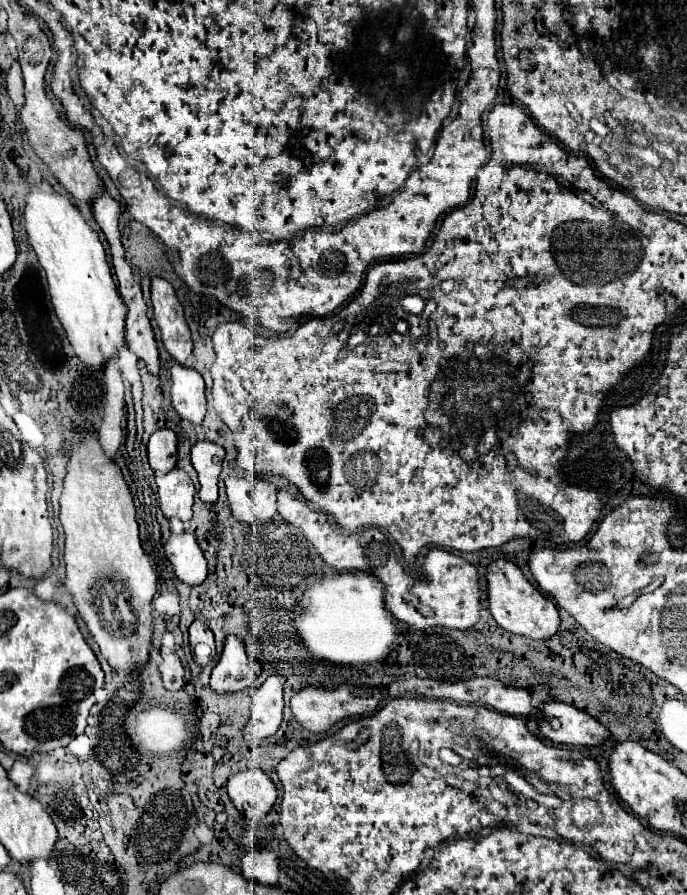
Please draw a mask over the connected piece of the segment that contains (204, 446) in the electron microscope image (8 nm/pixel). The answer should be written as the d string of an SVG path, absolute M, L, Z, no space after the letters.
M202 440L192 446L192 464L198 472L200 480L200 500L214 504L218 500L218 476L222 472L222 460L224 460L224 448Z

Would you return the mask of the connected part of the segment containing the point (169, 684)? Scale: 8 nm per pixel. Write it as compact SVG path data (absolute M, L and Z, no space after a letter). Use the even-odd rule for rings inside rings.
M162 648L162 664L160 664L160 676L166 690L180 690L184 686L184 668L180 658L170 650Z

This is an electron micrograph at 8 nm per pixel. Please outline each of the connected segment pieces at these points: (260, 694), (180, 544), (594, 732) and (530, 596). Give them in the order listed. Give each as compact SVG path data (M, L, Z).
M270 676L252 694L250 720L242 730L244 740L262 740L276 734L282 722L282 708L282 684L276 676Z
M192 532L172 534L170 540L164 544L164 554L172 564L178 580L182 580L188 586L196 586L204 582L208 574L206 558Z
M546 702L540 706L544 718L540 720L540 734L556 744L572 746L604 746L612 734L596 718L570 704Z
M494 560L486 572L488 578L488 608L494 620L508 632L528 636L534 640L552 638L560 628L560 614L558 608L548 600L538 588L534 588L518 566L510 560Z

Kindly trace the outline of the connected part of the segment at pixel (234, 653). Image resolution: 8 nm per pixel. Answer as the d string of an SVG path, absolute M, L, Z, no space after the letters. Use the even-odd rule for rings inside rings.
M230 634L226 638L222 658L212 670L210 688L218 694L242 692L254 684L260 672L262 672L262 666L248 658L242 640Z

